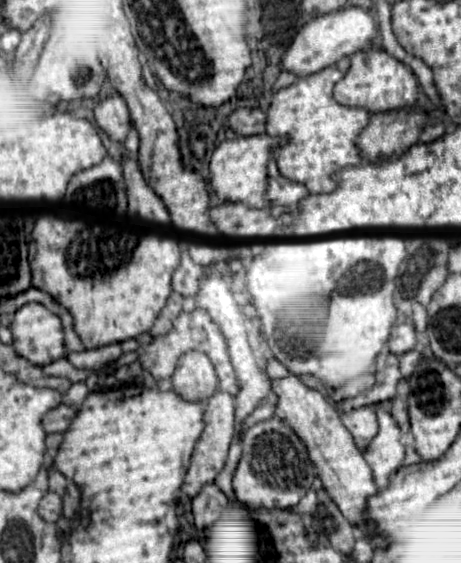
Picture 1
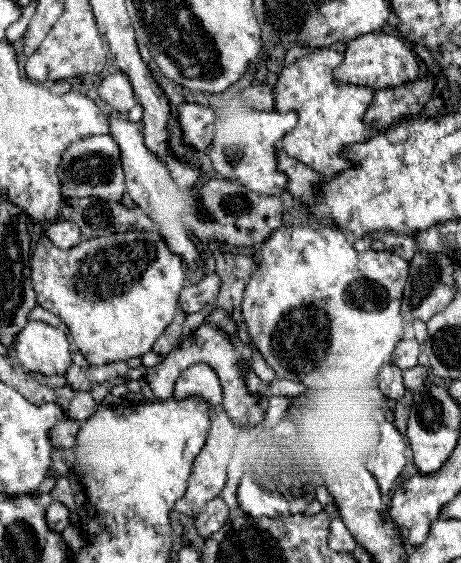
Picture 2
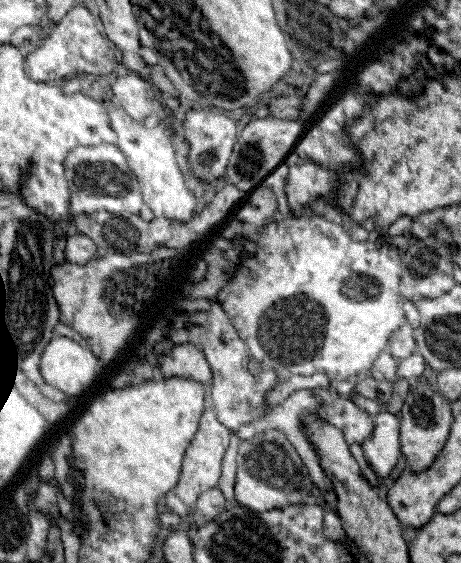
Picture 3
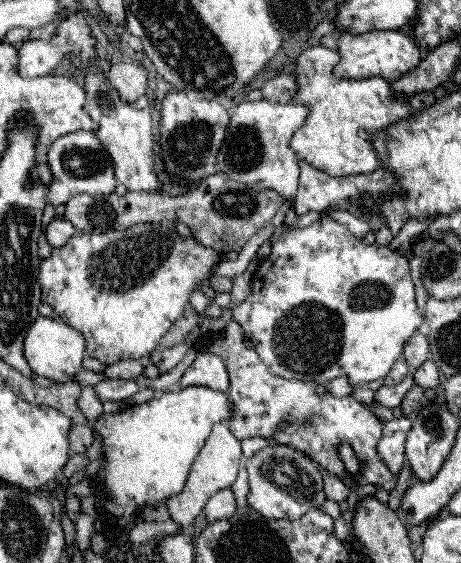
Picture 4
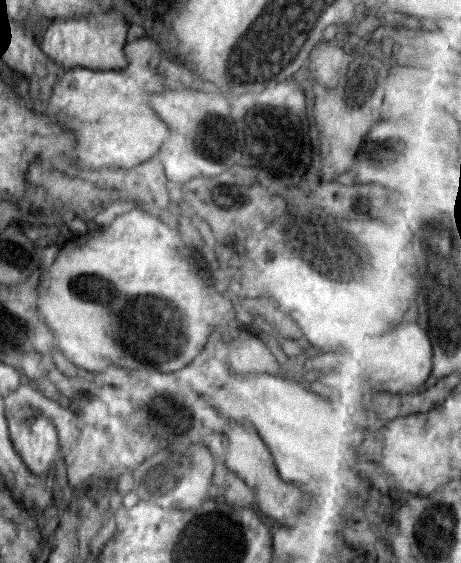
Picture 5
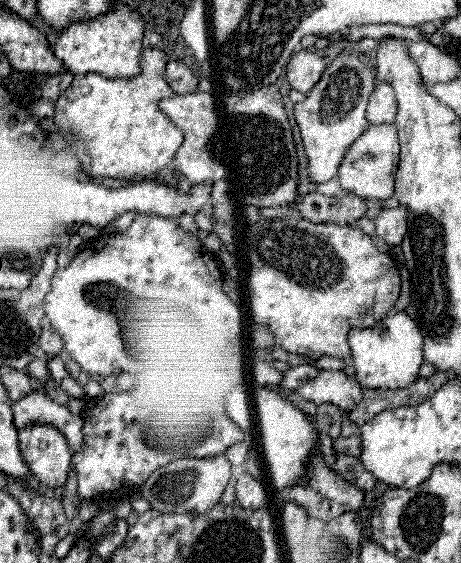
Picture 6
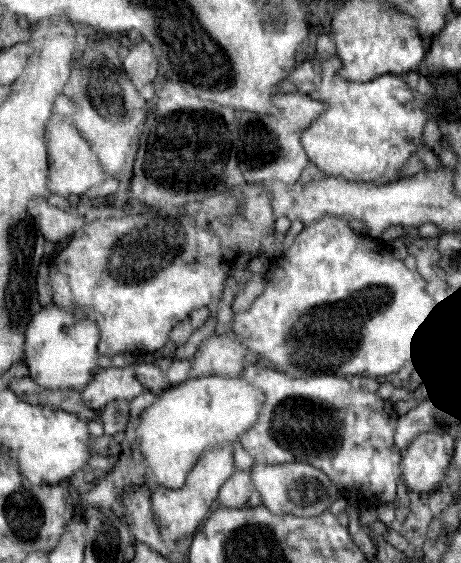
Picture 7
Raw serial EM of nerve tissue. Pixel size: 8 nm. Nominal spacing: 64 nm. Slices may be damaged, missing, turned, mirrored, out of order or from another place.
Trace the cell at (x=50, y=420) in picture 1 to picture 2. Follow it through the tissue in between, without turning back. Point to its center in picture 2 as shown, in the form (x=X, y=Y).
(x=65, y=434)

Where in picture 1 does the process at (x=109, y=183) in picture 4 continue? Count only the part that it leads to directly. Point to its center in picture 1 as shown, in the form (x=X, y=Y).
(x=98, y=199)

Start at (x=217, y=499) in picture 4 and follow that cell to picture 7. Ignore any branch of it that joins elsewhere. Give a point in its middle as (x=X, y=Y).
(x=236, y=492)

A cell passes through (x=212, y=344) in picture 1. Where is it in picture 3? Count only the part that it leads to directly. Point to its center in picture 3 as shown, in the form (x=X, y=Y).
(x=238, y=396)

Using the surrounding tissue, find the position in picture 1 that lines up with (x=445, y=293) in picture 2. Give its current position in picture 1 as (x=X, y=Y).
(x=445, y=270)

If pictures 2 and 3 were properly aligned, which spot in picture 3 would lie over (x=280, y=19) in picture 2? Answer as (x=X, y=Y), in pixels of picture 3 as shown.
(x=302, y=38)

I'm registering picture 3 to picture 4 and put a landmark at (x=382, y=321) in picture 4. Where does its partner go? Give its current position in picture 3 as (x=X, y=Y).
(x=372, y=312)

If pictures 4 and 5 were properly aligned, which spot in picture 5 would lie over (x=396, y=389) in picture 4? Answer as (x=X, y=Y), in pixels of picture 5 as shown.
(x=67, y=380)

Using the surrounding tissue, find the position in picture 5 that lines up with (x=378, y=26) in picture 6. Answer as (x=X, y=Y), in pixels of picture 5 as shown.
(x=394, y=16)

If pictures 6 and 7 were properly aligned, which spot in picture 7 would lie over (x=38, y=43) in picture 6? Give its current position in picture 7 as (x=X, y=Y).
(x=439, y=45)

